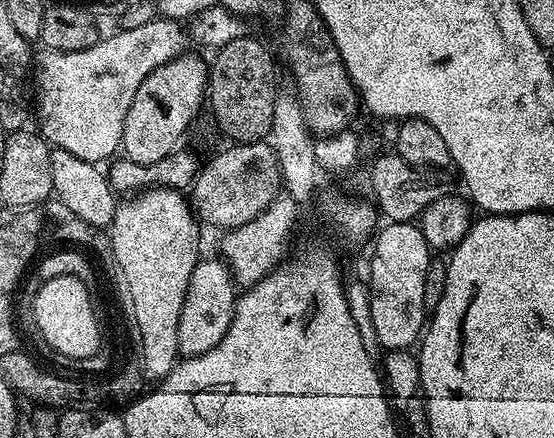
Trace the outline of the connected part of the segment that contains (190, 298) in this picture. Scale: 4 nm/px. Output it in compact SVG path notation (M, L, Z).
M222 263L196 264L185 290L184 302L177 322L177 346L180 357L200 356L221 342L221 338L231 325L236 299L236 285L232 284Z

